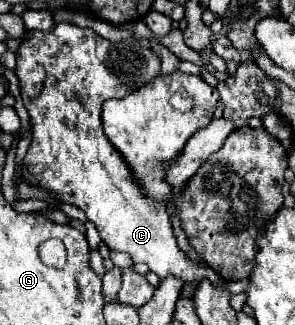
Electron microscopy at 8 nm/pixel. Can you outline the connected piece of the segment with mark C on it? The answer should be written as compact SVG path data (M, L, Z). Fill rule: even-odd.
M57 23L53 31L27 31L27 39L17 51L17 77L21 85L21 97L33 121L33 141L23 159L23 179L33 187L43 187L63 203L71 203L85 211L87 219L95 223L103 243L111 251L125 251L131 255L133 263L147 263L153 273L165 279L169 273L181 277L183 281L209 279L219 287L227 287L231 293L241 293L249 287L249 277L243 281L223 281L211 267L193 263L177 245L171 231L169 215L163 203L147 199L141 195L129 167L121 161L121 155L113 151L113 145L103 135L101 127L101 105L107 99L123 99L125 95L145 87L155 77L161 75L161 59L151 51L141 47L137 41L111 43L91 29L81 29L71 23Z

